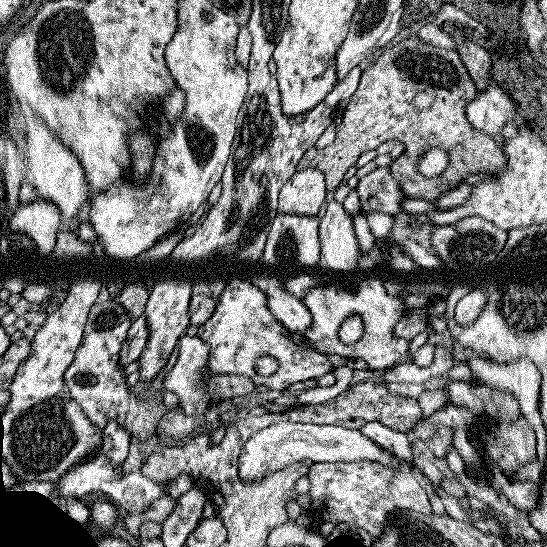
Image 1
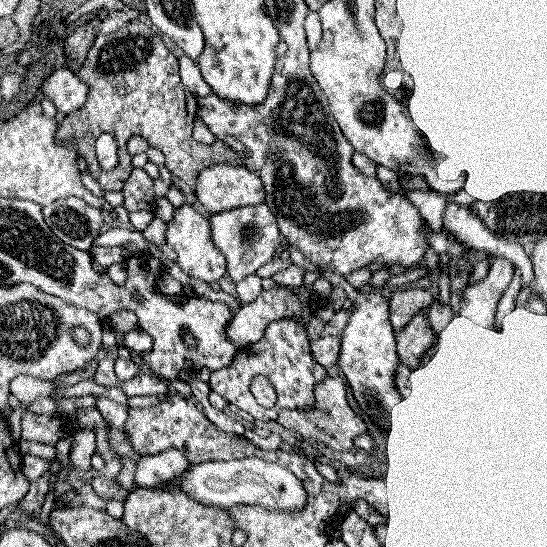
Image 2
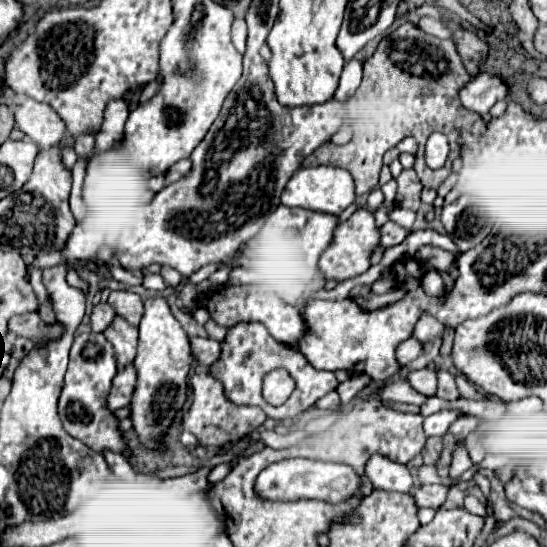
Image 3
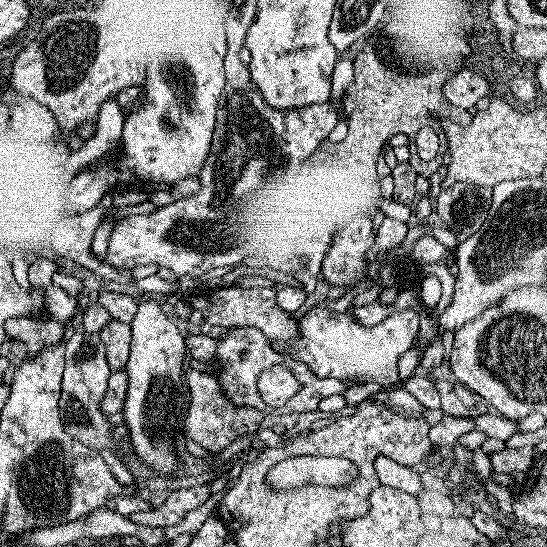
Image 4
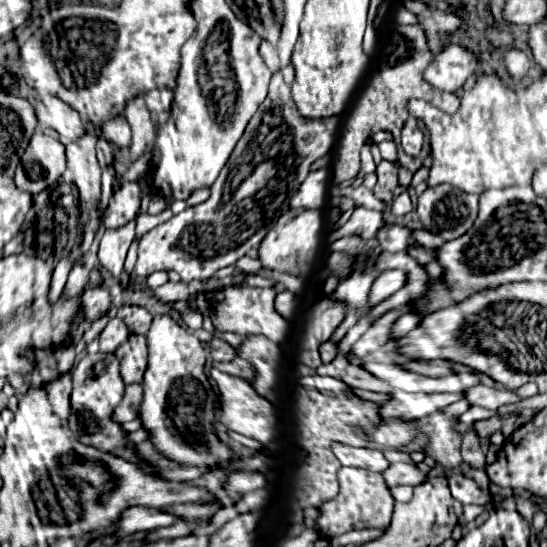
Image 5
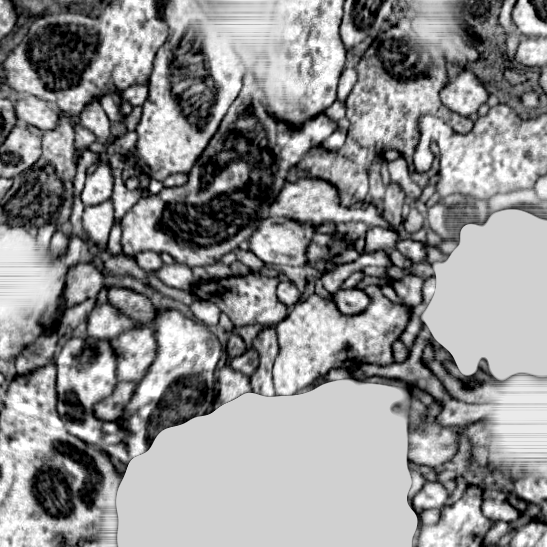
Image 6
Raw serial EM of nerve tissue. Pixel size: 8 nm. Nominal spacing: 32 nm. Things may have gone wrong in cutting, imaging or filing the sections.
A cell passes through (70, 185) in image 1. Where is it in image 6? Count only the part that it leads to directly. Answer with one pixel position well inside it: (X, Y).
(33, 111)

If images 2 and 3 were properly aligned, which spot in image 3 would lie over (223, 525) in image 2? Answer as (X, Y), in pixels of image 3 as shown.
(333, 525)

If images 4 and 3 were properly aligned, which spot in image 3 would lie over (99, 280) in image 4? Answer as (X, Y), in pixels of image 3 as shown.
(109, 280)

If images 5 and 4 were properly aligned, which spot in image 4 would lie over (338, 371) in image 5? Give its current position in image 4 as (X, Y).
(411, 386)

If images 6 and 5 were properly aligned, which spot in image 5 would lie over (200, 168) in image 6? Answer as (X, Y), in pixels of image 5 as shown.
(225, 181)

